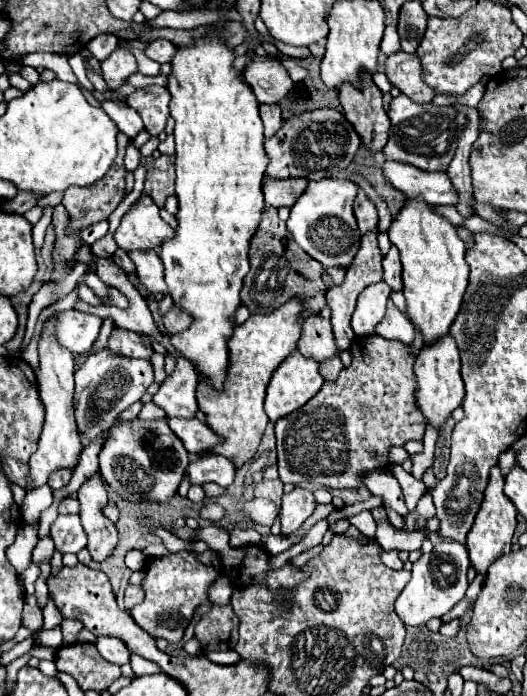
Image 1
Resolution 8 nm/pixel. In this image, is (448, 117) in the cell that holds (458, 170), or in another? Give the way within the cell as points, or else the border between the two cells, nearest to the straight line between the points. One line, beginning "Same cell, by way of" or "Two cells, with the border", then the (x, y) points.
Two cells, with the border (447, 171), (456, 153), (464, 128), (468, 125), (466, 114), (458, 110), (455, 105)

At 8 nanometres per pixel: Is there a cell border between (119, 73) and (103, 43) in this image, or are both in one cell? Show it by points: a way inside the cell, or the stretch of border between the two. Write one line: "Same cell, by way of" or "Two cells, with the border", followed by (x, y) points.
Two cells, with the border (101, 63), (104, 60), (106, 60), (106, 58), (111, 57), (111, 55), (115, 53), (115, 51), (120, 47)

